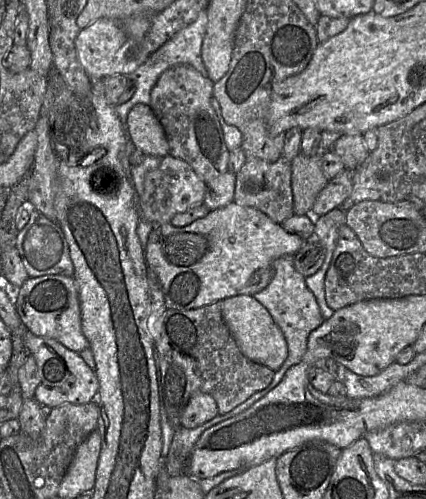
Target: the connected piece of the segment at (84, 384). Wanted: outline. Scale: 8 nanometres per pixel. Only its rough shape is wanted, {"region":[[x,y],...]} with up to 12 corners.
{"region":[[26,334],[40,383],[55,408],[94,402],[95,372],[55,339]]}

